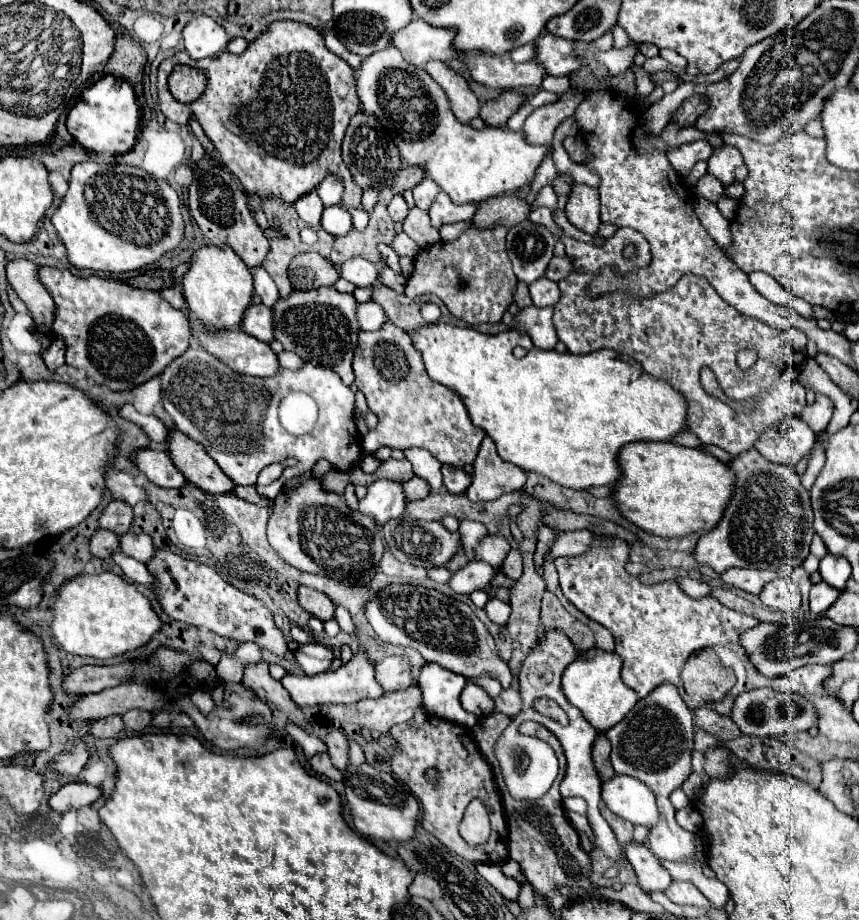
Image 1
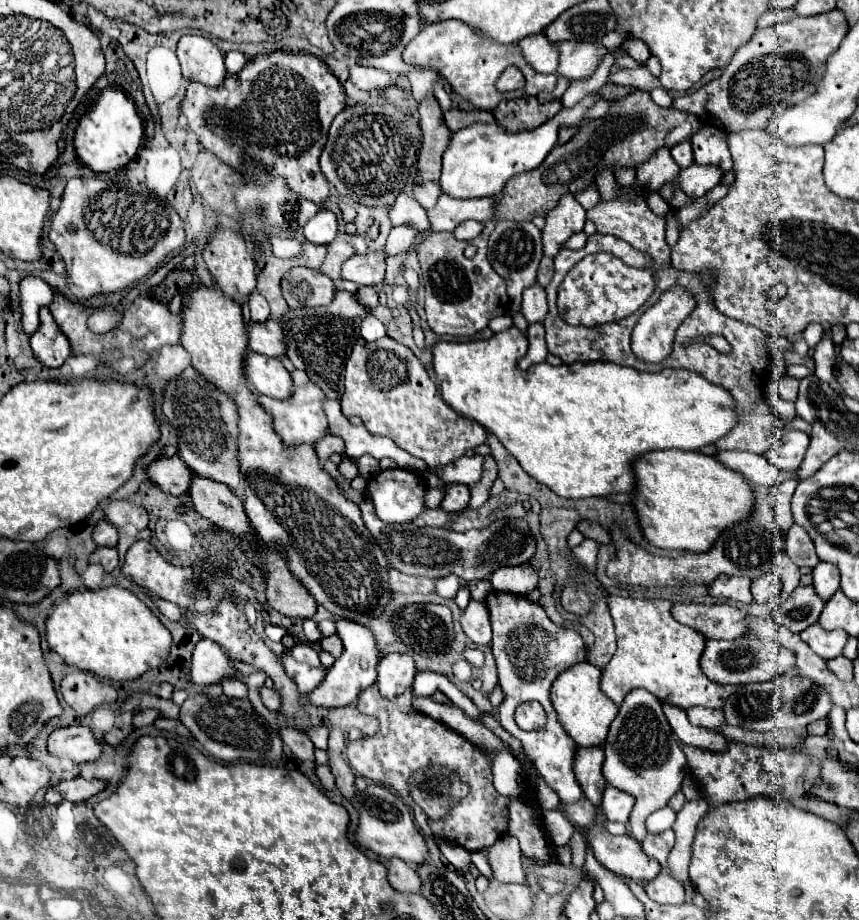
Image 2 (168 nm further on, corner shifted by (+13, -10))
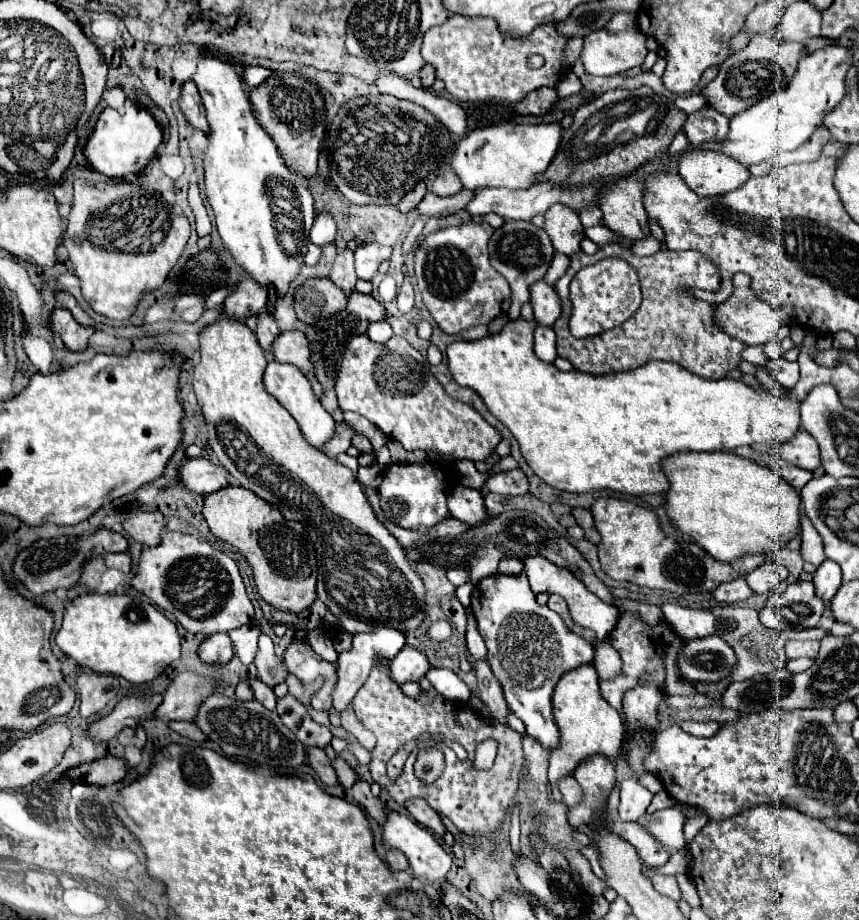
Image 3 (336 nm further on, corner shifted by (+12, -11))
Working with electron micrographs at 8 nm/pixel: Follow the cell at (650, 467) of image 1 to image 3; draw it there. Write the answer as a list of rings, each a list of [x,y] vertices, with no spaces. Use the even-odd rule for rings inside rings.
[[[735,453],[669,455],[661,469],[669,481],[665,509],[671,525],[689,535],[717,561],[733,561],[747,553],[779,551],[799,533],[799,493],[775,471]]]

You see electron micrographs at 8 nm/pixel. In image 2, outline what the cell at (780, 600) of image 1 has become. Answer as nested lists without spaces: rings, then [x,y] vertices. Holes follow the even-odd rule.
[[[768,572],[768,574],[762,574],[760,578],[752,580],[752,596],[758,604],[768,602],[770,598],[778,596],[780,590],[782,590],[782,582],[776,572]]]

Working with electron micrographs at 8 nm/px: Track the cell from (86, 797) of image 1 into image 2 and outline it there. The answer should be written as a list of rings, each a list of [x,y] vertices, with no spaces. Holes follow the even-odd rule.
[[[82,776],[74,778],[74,780],[62,780],[54,786],[48,788],[46,792],[46,802],[50,804],[60,804],[62,800],[70,800],[70,802],[80,802],[80,800],[88,800],[90,796],[102,792],[106,788],[104,780],[86,780]]]

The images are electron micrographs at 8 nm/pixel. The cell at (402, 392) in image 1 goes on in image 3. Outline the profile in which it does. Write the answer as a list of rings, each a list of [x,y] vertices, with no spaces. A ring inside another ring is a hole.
[[[367,335],[353,337],[343,353],[335,393],[341,411],[361,413],[407,451],[421,449],[455,459],[483,461],[501,441],[499,433],[475,409],[451,399],[441,383],[433,381],[427,359],[403,337],[391,337],[385,343],[375,343]]]

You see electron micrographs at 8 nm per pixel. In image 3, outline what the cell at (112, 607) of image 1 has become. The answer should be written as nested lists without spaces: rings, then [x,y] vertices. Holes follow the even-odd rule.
[[[83,593],[71,599],[65,607],[63,625],[55,635],[55,643],[81,667],[111,673],[137,685],[153,681],[181,655],[177,627],[171,619],[159,613],[149,601],[109,593]]]

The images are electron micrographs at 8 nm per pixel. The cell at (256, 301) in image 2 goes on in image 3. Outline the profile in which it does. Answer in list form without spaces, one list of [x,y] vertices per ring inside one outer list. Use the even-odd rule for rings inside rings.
[[[261,309],[261,313],[257,313],[257,329],[255,329],[255,335],[257,335],[257,341],[259,345],[263,347],[265,353],[269,353],[269,347],[273,343],[273,339],[279,335],[279,327],[273,319],[273,315],[269,313],[269,309]]]

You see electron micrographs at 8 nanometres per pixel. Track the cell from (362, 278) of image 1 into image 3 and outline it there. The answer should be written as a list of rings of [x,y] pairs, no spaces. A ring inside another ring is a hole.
[[[363,243],[355,249],[355,271],[359,279],[371,281],[377,275],[379,265],[389,259],[391,247],[379,243]]]

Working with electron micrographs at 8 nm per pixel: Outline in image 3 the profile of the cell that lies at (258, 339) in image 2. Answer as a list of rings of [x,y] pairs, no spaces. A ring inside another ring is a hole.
[[[283,331],[275,337],[271,345],[271,357],[279,363],[291,363],[299,367],[301,371],[313,373],[313,367],[309,363],[309,343],[301,331]]]

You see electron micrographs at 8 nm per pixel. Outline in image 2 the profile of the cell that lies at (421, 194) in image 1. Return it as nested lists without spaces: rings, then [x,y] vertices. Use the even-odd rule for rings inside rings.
[[[422,182],[420,186],[414,188],[414,198],[424,206],[424,208],[432,208],[436,206],[438,198],[440,198],[442,190],[440,190],[440,184],[438,182]]]

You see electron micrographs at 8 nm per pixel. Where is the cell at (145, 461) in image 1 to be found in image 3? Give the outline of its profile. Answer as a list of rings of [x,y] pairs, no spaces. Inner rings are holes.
[[[205,457],[187,459],[185,465],[179,469],[179,481],[183,487],[197,495],[209,495],[225,485],[229,485],[227,471],[219,469]]]

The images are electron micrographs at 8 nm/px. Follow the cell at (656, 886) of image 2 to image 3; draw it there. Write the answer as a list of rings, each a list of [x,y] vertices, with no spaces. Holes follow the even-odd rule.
[[[653,875],[651,879],[653,887],[661,893],[661,895],[667,895],[675,901],[681,899],[681,893],[679,893],[679,887],[677,887],[677,881],[673,877],[667,877],[667,875]]]

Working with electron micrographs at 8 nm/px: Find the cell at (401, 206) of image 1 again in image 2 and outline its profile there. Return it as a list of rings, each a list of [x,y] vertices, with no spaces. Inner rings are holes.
[[[400,194],[396,204],[390,208],[390,220],[394,226],[408,226],[414,230],[428,230],[428,210],[424,210],[410,194]]]

